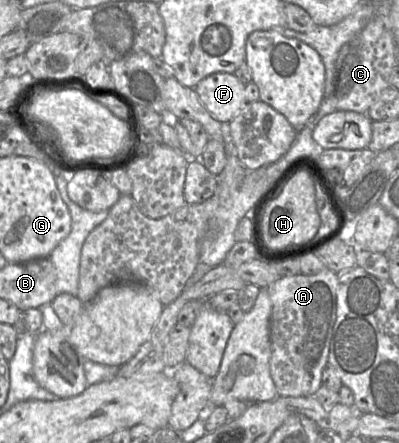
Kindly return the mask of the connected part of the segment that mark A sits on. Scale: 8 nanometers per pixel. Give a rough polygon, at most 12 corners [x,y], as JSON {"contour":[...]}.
{"contour":[[339,275],[281,277],[269,365],[278,396],[321,387]]}

